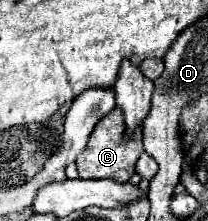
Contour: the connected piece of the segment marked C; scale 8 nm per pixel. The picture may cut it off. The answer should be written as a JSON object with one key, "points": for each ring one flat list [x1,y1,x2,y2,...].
{"points":[[114,108,110,114,106,114,106,118,102,118,102,122,98,122,94,132,90,134,86,150,76,158,78,178,84,178,84,180,110,178,116,182,128,182,132,178,132,174,136,172,134,170,136,160,144,152,144,146,142,146,140,130,138,130,138,138,130,138,130,142,122,142,124,128,126,128,126,124,122,122,122,110,118,110,118,108]]}

